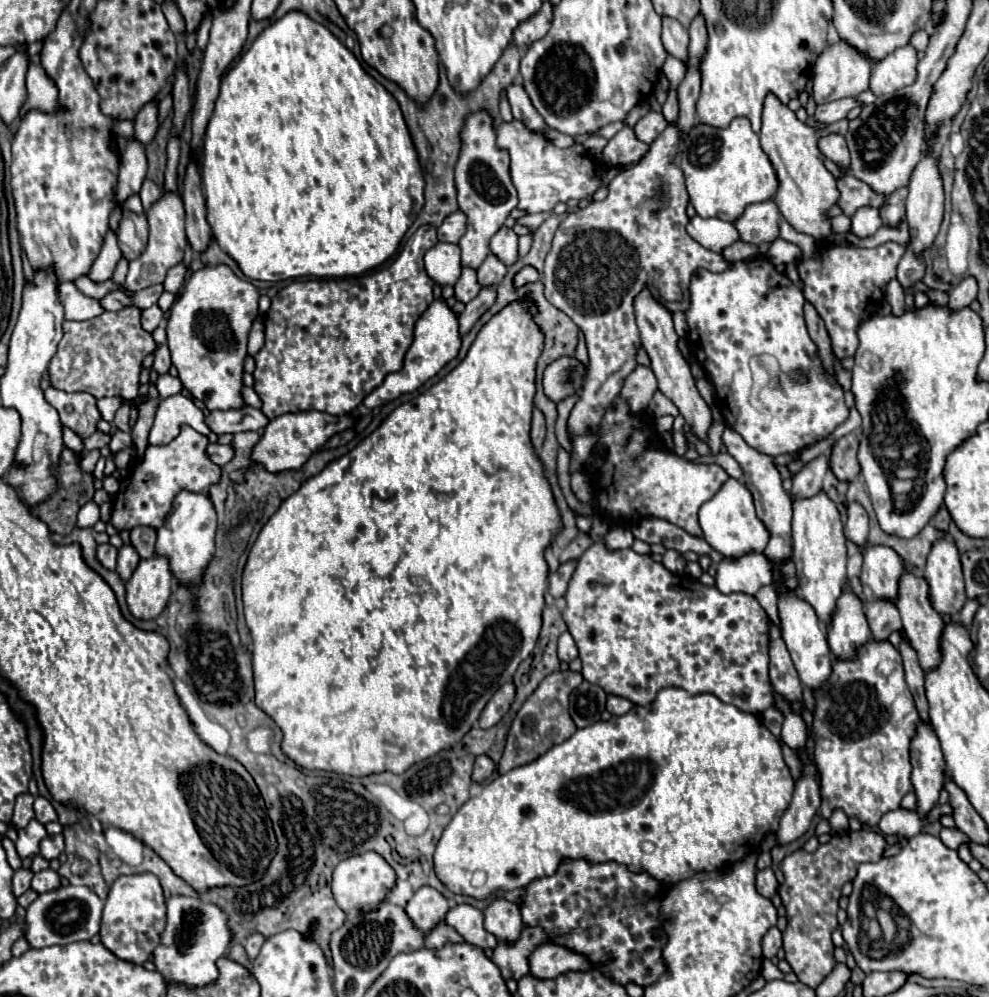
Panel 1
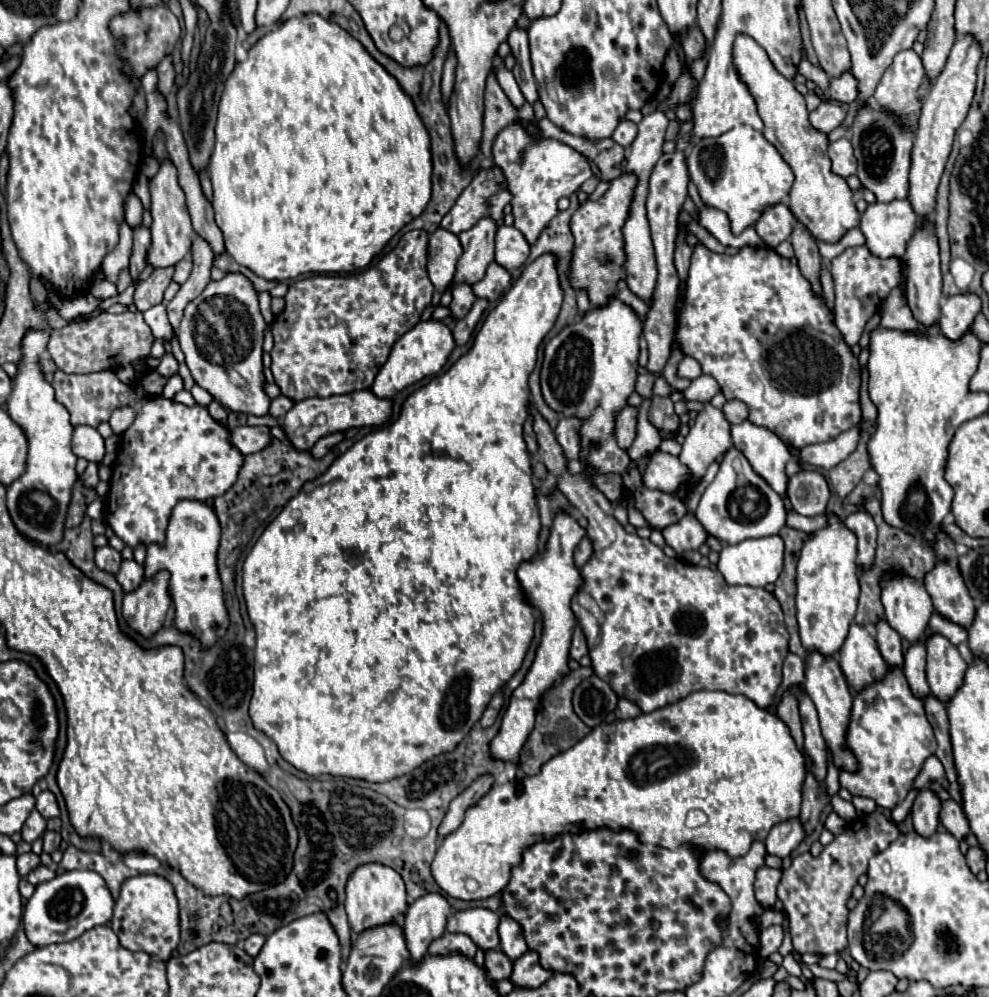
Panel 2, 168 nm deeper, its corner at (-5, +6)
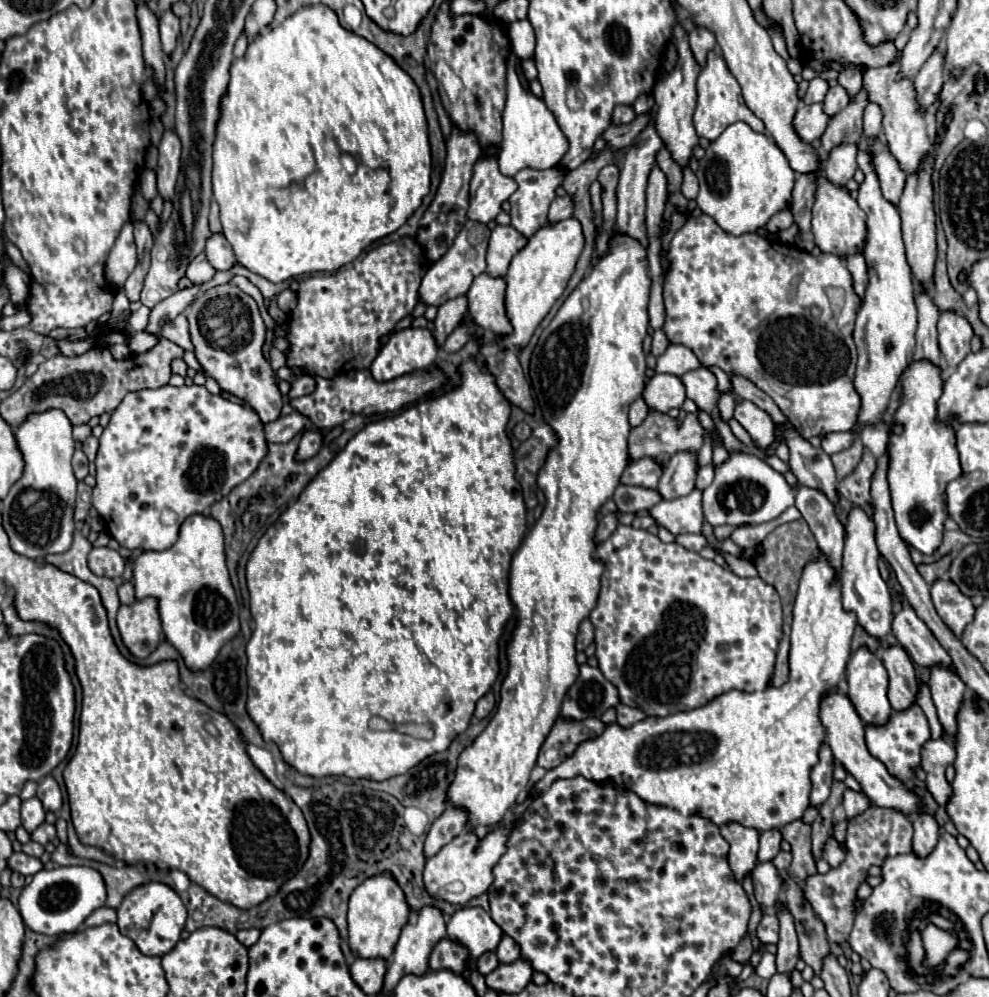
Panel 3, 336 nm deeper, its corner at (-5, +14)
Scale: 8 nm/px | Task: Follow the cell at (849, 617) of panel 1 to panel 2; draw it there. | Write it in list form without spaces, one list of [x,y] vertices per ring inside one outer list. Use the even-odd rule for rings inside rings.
[[[852,625],[846,643],[838,653],[840,669],[854,693],[860,693],[868,685],[882,681],[886,677],[886,661],[882,659],[874,637],[868,629]]]

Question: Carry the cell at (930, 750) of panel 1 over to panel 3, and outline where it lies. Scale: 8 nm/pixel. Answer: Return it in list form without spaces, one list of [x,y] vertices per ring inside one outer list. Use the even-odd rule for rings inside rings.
[[[918,813],[912,821],[914,825],[914,843],[912,843],[912,849],[916,855],[924,857],[928,855],[936,841],[938,841],[938,823],[936,823],[936,817],[932,813]]]

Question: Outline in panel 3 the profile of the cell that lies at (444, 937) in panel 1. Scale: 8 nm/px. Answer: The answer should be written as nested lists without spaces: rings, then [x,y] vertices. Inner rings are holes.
[[[448,937],[438,941],[430,953],[430,969],[452,969],[462,973],[468,959],[468,949],[462,943],[456,943]]]

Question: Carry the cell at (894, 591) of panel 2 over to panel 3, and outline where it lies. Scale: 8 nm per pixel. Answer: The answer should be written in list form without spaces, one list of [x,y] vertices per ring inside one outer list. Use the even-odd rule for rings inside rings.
[[[902,601],[900,611],[894,613],[892,633],[918,665],[932,667],[940,663],[952,667],[952,661],[944,647],[936,641],[936,637],[930,633],[926,623],[914,613],[914,609],[910,609],[908,601]]]

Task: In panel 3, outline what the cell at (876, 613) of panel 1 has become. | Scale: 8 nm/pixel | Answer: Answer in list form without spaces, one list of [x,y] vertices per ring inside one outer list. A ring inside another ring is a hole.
[[[896,643],[896,645],[886,647],[880,653],[880,657],[882,657],[882,663],[890,677],[888,699],[890,699],[892,709],[900,711],[900,709],[910,707],[916,697],[918,681],[916,681],[916,673],[914,673],[914,667],[912,667],[912,661],[910,661],[906,649]]]

